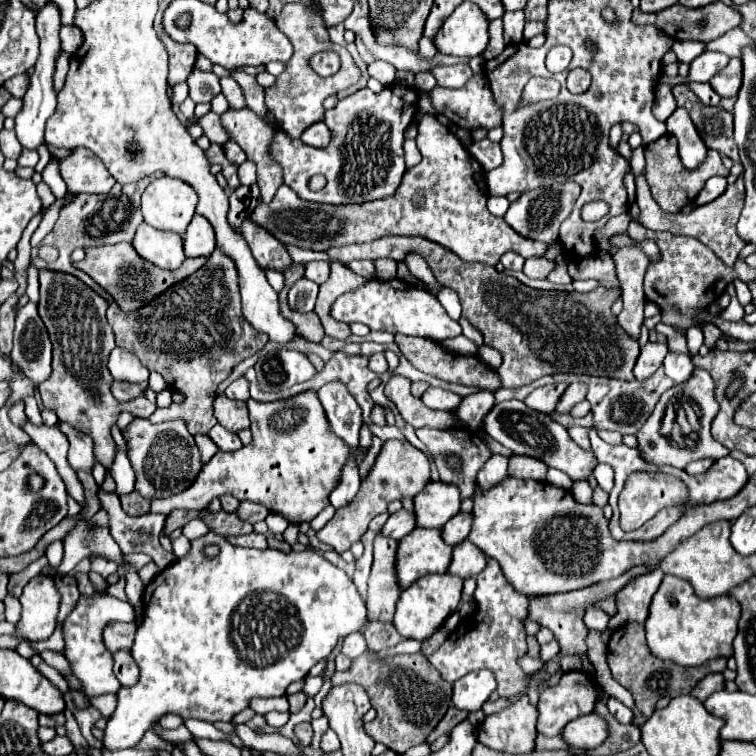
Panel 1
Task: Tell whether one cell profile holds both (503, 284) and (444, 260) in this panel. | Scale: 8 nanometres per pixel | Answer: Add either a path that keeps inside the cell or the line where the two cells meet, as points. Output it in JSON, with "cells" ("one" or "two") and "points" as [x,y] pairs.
{"cells":"one","points":[[473,274]]}

